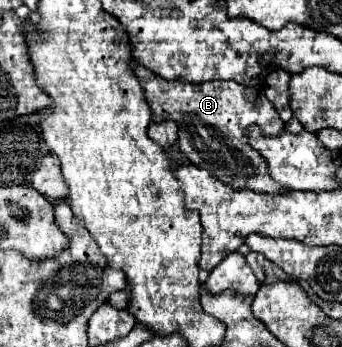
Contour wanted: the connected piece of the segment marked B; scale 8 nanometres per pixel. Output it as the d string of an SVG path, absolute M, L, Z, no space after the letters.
M135 65L135 75L141 77L145 101L153 109L153 121L171 119L179 125L181 151L193 165L207 169L213 177L225 181L233 189L253 189L261 193L291 191L271 179L267 161L249 145L247 127L257 125L263 135L277 135L285 125L261 87L243 87L235 81L183 85L183 81L163 81L161 77L155 77L155 73L147 73L141 65Z

